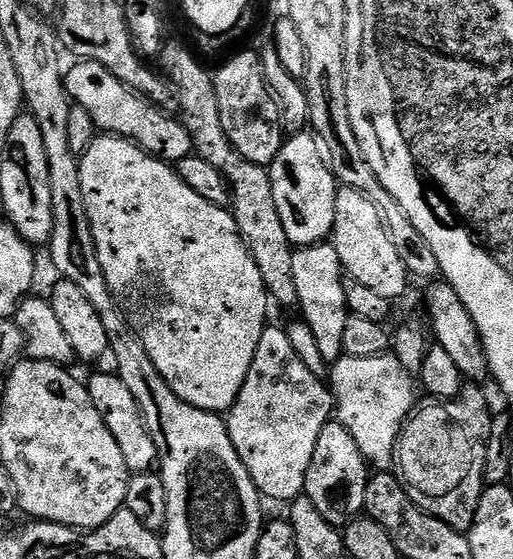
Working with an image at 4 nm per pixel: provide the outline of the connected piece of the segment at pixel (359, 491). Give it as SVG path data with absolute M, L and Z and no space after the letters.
M338 421L327 423L325 429L321 429L321 437L317 437L317 449L313 449L313 461L309 461L309 473L303 486L309 501L317 505L317 513L335 527L346 527L365 508L368 478L369 464L361 449L357 449L353 433Z

